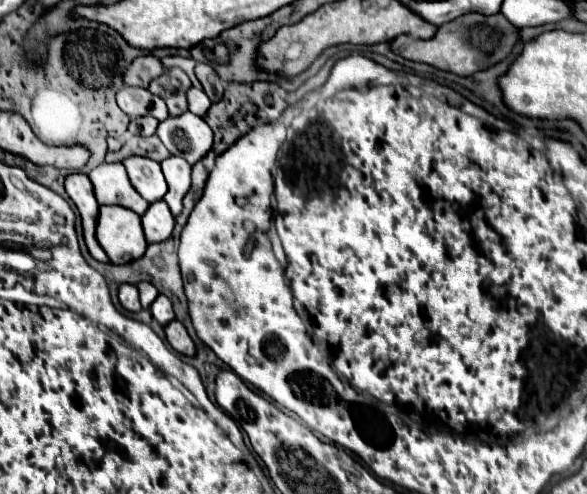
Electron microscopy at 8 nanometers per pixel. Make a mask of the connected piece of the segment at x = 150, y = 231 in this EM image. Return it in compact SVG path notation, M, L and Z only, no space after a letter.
M156 201L142 215L142 227L148 243L166 241L174 229L174 215L164 201Z

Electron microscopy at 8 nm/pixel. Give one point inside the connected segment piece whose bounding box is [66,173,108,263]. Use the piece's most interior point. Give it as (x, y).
(78, 186)

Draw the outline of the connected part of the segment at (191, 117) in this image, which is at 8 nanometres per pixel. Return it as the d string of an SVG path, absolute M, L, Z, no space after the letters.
M190 111L162 121L156 135L172 155L184 157L190 165L212 149L212 129L202 117Z

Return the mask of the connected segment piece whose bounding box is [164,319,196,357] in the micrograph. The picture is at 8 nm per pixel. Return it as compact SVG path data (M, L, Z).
M172 321L172 323L168 323L166 327L166 339L168 339L168 343L178 351L178 353L182 353L182 355L196 355L196 347L194 347L194 341L190 339L190 335L188 335L188 331L186 331L186 327L180 323L180 321Z

